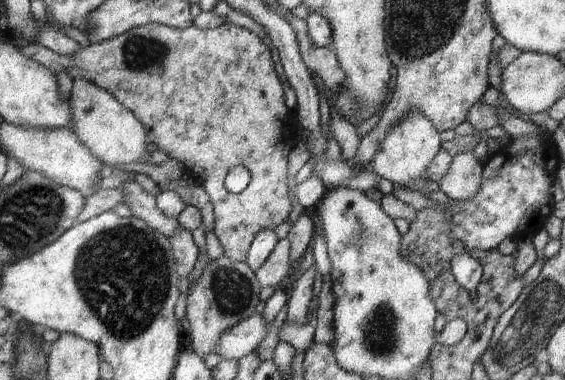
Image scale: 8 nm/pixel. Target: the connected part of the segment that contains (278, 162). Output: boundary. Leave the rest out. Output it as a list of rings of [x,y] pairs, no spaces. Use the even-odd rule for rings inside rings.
[[[228,22],[218,25],[213,29],[199,29],[192,24],[188,28],[178,30],[160,23],[150,23],[139,27],[134,27],[129,31],[123,32],[111,39],[81,47],[78,52],[73,55],[59,55],[57,52],[46,48],[40,43],[24,44],[18,42],[19,52],[40,63],[43,67],[51,70],[56,76],[64,71],[73,82],[76,79],[84,79],[88,82],[99,86],[108,95],[112,95],[125,109],[128,109],[142,124],[145,130],[146,140],[154,146],[158,146],[157,150],[161,150],[164,154],[168,154],[169,158],[174,158],[178,162],[182,162],[185,172],[190,174],[191,179],[197,179],[197,183],[203,186],[206,194],[209,196],[210,202],[214,209],[214,226],[211,230],[222,245],[223,254],[229,256],[231,260],[244,261],[247,257],[248,249],[256,235],[264,229],[275,229],[282,222],[291,220],[298,211],[292,195],[289,192],[289,182],[287,181],[287,160],[291,148],[298,142],[296,128],[296,118],[294,113],[288,110],[284,103],[284,90],[282,84],[274,70],[274,62],[270,55],[270,48],[256,35],[256,33],[239,27],[234,23]],[[238,165],[244,166],[250,171],[250,180],[248,186],[242,193],[231,193],[226,190],[224,179],[226,175],[236,168]]]

